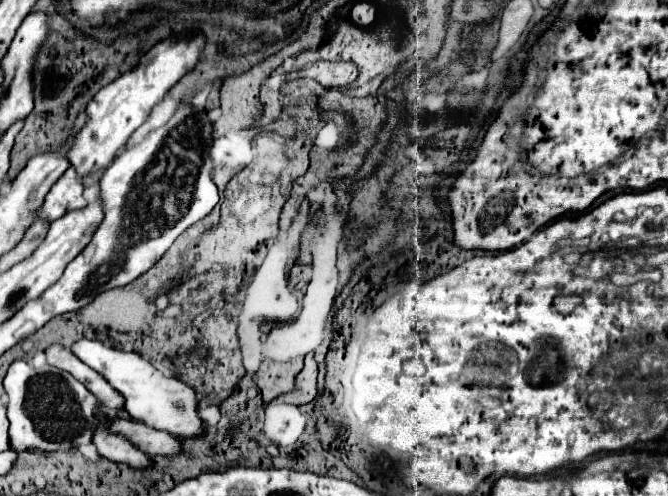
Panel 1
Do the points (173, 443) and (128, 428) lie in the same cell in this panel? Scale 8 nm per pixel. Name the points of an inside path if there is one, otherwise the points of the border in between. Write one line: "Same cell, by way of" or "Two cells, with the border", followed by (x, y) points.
Same cell, by way of (150, 438)

